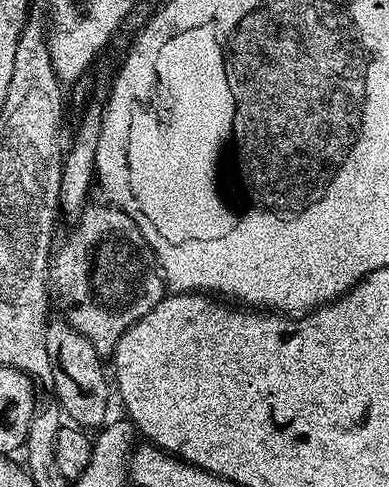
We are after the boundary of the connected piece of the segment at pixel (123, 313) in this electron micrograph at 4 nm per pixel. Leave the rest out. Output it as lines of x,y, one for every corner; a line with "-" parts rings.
89,203
80,215
76,228
64,240
64,245
57,247
54,252
54,263
50,268
50,280
54,285
54,300
60,303
63,319
78,334
85,336
101,354
112,354
116,344
158,302
166,295
164,275
160,273
160,265
156,263
156,254
140,233
140,227
127,214
111,203

